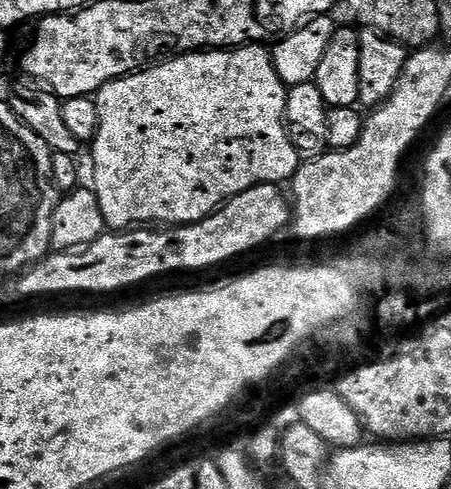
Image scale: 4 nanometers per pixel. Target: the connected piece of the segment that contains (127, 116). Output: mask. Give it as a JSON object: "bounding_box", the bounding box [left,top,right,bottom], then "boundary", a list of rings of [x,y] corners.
{"bounding_box":[90,44,302,232],"boundary":[[[260,44],[235,48],[208,48],[203,52],[172,56],[159,64],[152,64],[143,70],[138,70],[135,74],[127,74],[125,78],[115,78],[112,82],[107,82],[94,98],[98,108],[98,132],[90,143],[90,149],[92,149],[90,186],[98,196],[105,227],[109,231],[119,232],[139,227],[141,224],[163,224],[168,228],[189,226],[191,222],[209,218],[224,203],[250,188],[287,183],[295,176],[296,169],[300,167],[302,161],[300,153],[288,139],[288,128],[284,121],[287,99],[288,90],[274,68],[272,55]]]}

